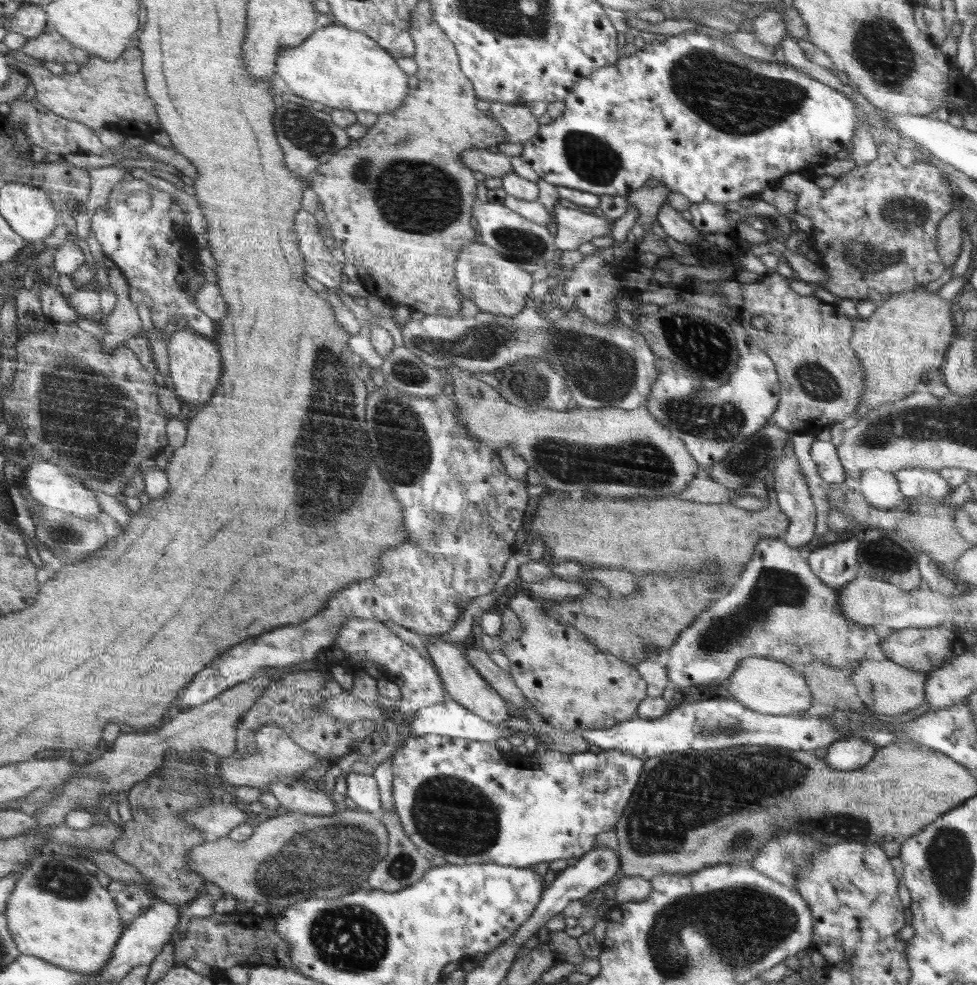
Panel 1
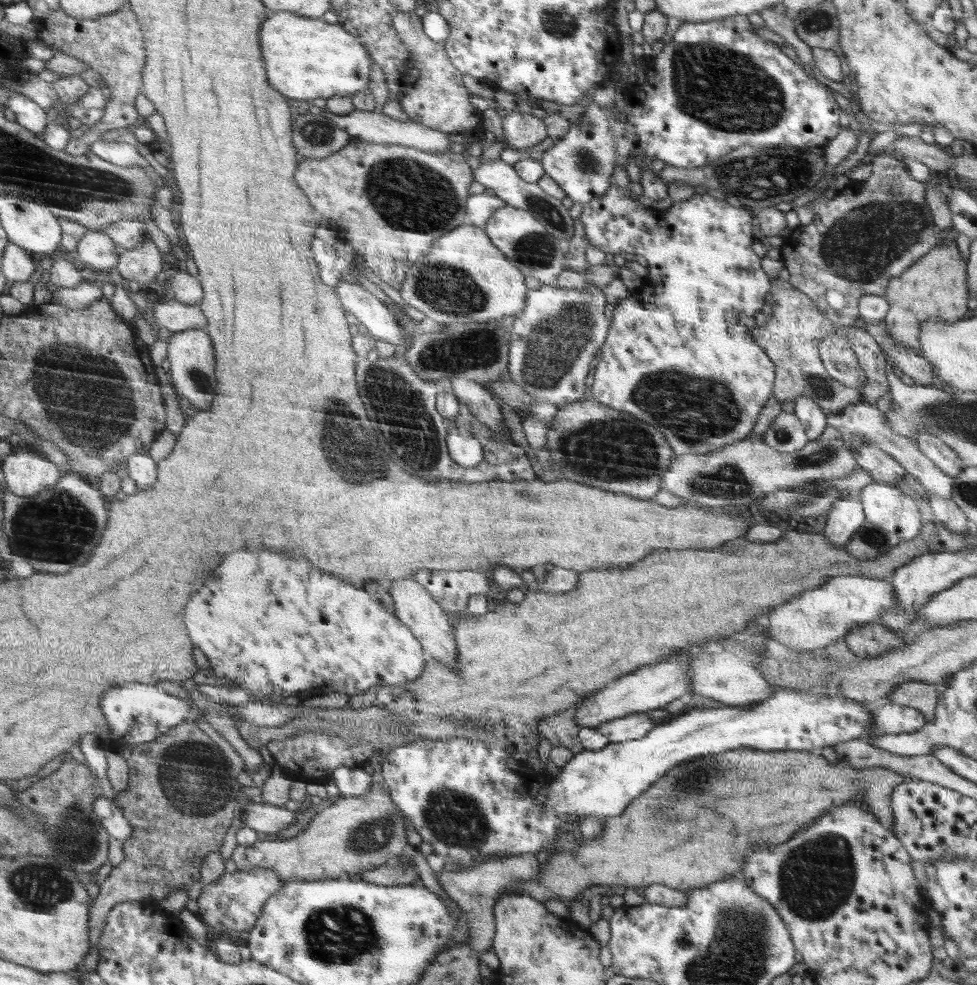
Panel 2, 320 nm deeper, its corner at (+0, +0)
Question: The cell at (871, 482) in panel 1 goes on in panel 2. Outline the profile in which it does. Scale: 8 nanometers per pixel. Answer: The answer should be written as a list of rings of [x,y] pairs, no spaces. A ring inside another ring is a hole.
[[[875,481],[868,484],[858,496],[861,498],[865,520],[888,532],[899,534],[899,538],[904,541],[918,536],[924,519],[915,505],[916,500],[910,495],[902,493],[895,485]]]

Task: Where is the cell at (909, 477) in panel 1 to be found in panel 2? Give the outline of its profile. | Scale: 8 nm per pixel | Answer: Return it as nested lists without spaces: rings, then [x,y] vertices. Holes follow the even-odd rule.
[[[868,443],[862,445],[860,450],[856,450],[854,457],[856,457],[856,463],[870,474],[873,481],[896,485],[906,474],[902,464],[896,463],[890,455],[878,449],[876,445]]]

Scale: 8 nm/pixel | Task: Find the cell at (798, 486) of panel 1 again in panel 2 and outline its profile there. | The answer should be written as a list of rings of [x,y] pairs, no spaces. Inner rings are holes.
[[[782,411],[763,432],[763,441],[777,452],[790,453],[803,450],[810,442],[804,427],[795,413]]]

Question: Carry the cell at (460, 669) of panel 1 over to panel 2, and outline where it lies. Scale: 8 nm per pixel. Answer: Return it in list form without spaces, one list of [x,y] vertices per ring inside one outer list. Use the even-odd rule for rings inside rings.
[[[398,579],[390,584],[389,594],[392,597],[395,615],[413,631],[423,645],[428,658],[450,665],[457,669],[458,648],[455,640],[455,630],[448,624],[446,610],[433,599],[428,590],[422,588],[418,582],[410,579]]]

